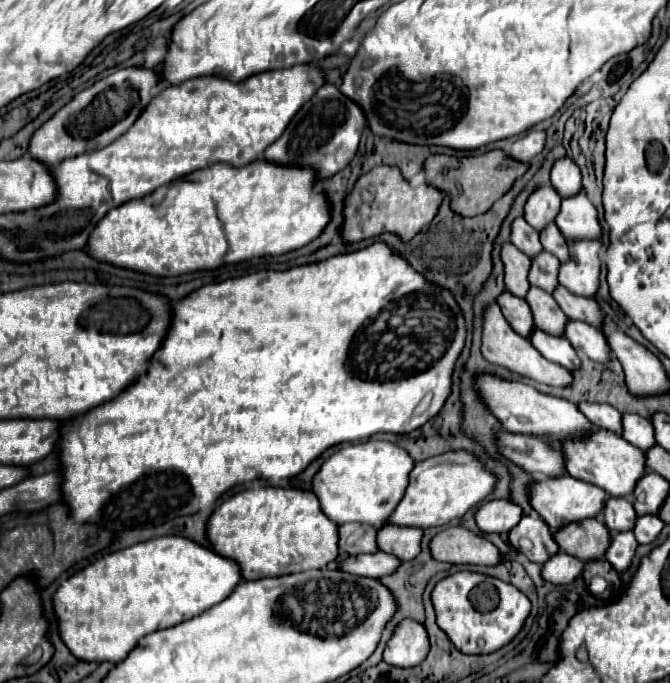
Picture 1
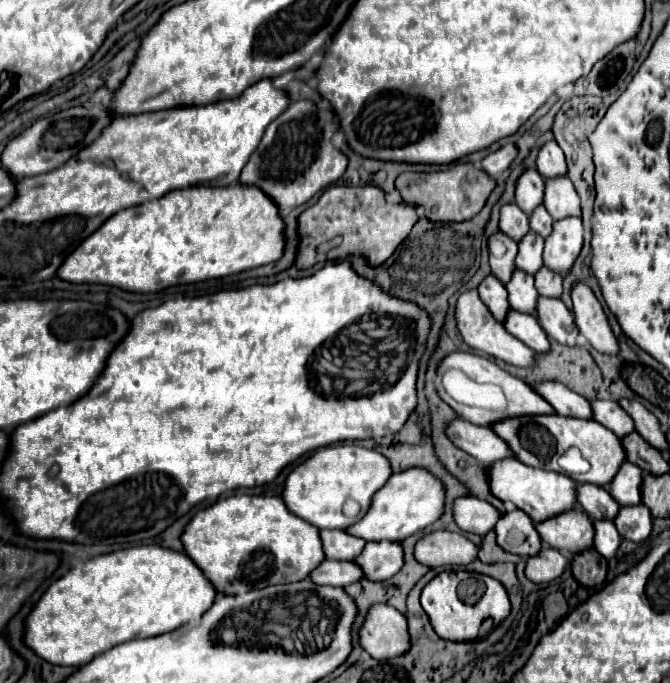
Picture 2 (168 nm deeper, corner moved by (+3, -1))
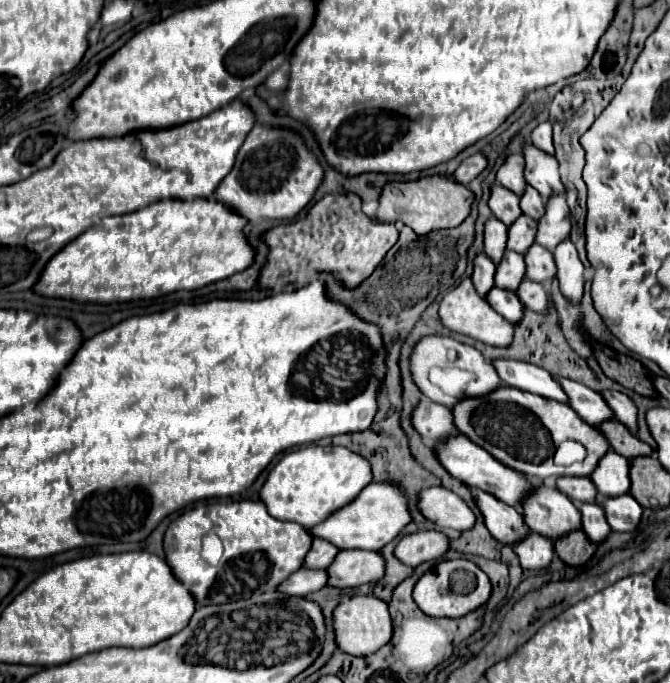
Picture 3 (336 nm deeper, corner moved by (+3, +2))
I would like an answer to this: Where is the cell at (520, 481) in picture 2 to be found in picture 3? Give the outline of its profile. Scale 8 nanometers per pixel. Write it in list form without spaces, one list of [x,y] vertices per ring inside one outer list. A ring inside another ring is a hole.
[[[452,435],[446,441],[440,441],[438,445],[434,445],[434,453],[436,453],[436,459],[440,461],[440,465],[452,477],[456,477],[458,481],[462,481],[466,485],[472,485],[472,487],[478,487],[482,491],[488,491],[496,499],[500,499],[500,501],[504,501],[504,503],[508,503],[512,507],[520,507],[520,501],[522,501],[524,493],[528,493],[530,487],[532,487],[520,473],[516,473],[514,469],[510,469],[506,465],[500,465],[488,451],[480,449],[478,445],[468,441],[464,435]]]

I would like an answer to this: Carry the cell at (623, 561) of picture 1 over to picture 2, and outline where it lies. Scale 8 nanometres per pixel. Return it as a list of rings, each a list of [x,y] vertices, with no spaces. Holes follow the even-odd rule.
[[[598,520],[594,522],[594,528],[596,528],[596,538],[594,538],[594,548],[606,558],[614,558],[620,544],[622,544],[622,536],[618,534],[614,522],[610,520]]]

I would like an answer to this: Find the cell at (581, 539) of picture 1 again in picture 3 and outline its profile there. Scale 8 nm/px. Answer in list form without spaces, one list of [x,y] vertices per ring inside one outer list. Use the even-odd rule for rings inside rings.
[[[538,485],[536,493],[528,493],[528,497],[524,497],[522,517],[530,531],[552,541],[580,529],[580,511],[564,493],[548,485]]]

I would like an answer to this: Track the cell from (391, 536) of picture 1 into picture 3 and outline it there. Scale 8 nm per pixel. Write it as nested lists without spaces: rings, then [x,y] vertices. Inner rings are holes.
[[[340,551],[328,567],[328,585],[346,589],[384,577],[384,559],[376,551]]]

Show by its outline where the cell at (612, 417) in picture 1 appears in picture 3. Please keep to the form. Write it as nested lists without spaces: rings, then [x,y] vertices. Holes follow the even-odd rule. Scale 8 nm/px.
[[[494,359],[492,365],[498,377],[510,387],[518,387],[518,389],[524,389],[524,391],[530,391],[548,399],[562,401],[562,403],[568,401],[560,383],[556,383],[554,377],[546,369],[540,369],[526,361],[512,361],[512,359]]]

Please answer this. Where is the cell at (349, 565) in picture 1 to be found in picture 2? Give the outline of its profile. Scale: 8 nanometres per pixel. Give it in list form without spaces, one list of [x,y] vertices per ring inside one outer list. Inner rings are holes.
[[[324,560],[316,570],[310,572],[310,578],[316,584],[332,584],[332,586],[348,586],[364,578],[360,566],[348,560]]]

